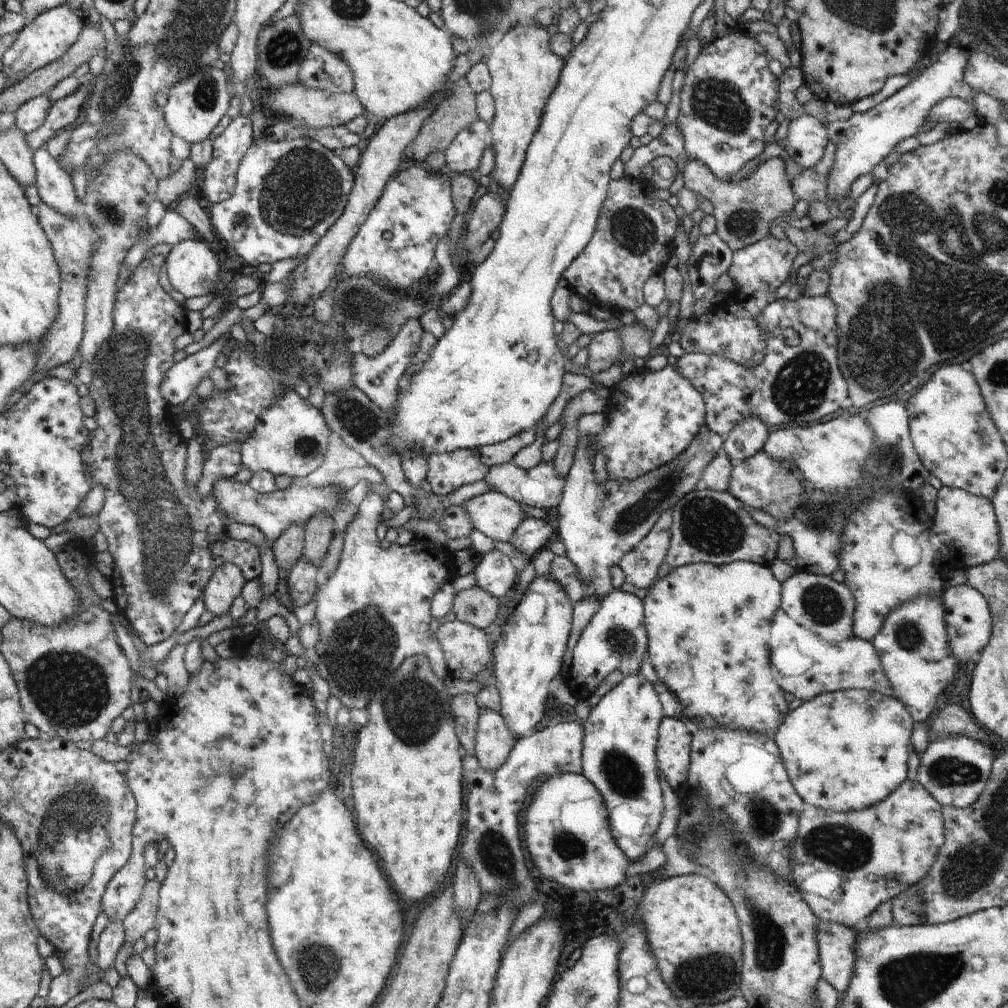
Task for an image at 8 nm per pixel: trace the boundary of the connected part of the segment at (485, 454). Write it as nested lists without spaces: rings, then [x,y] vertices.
[[[536,429],[521,432],[518,436],[513,436],[504,442],[494,445],[480,446],[477,451],[480,453],[480,460],[488,466],[488,468],[504,463],[510,463],[520,452],[521,448],[530,446],[536,440]]]

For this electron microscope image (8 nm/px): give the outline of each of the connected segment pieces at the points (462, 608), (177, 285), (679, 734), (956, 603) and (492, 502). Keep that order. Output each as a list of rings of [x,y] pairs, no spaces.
[[[474,585],[455,594],[452,618],[471,624],[480,630],[496,620],[498,599]]]
[[[202,239],[172,245],[166,257],[166,274],[172,286],[185,298],[213,293],[218,286],[217,252]]]
[[[664,717],[658,732],[655,750],[658,768],[664,772],[672,790],[676,791],[688,780],[692,734],[675,717]]]
[[[962,584],[947,587],[942,595],[942,606],[944,606],[944,624],[948,628],[950,652],[960,662],[976,659],[978,653],[988,646],[992,636],[992,614],[988,601],[972,586]]]
[[[497,492],[475,496],[461,505],[466,508],[474,529],[494,541],[510,542],[514,530],[527,517],[523,505]]]

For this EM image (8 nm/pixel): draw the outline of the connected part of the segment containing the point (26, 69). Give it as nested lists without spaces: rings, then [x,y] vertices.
[[[68,4],[41,12],[28,21],[1,59],[4,72],[6,72],[6,88],[16,86],[18,82],[26,80],[32,72],[60,60],[70,47],[76,44],[84,27],[84,20],[80,20],[80,16],[76,16],[76,12],[72,12]]]

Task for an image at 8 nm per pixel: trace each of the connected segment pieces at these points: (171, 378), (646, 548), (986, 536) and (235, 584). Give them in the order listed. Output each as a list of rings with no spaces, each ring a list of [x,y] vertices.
[[[225,336],[218,338],[210,346],[174,363],[160,384],[162,398],[168,405],[188,405],[194,399],[194,390],[200,386],[200,380],[209,378],[216,368],[216,360],[229,340]]]
[[[672,511],[664,512],[650,532],[623,556],[619,566],[624,572],[624,582],[642,590],[655,582],[657,568],[662,566],[670,548],[672,520]]]
[[[942,486],[937,490],[936,514],[932,530],[952,551],[958,552],[968,568],[1000,559],[1000,532],[992,503],[964,490]]]
[[[232,562],[220,564],[204,589],[202,602],[204,602],[205,610],[208,610],[214,618],[226,616],[232,602],[241,595],[242,587],[246,582],[236,564]]]

